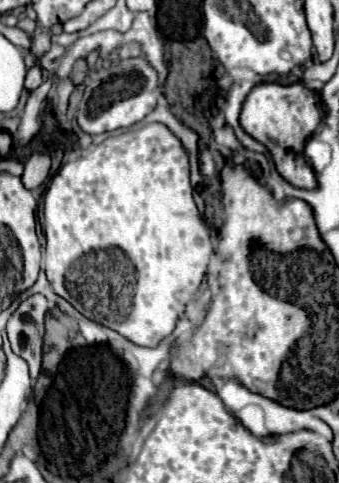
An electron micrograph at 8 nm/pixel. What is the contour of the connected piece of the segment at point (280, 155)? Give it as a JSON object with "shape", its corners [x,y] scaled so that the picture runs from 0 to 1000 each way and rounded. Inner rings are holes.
{"shape":[[[770,170],[758,174],[711,219],[705,253],[717,269],[770,294],[805,323],[817,356],[876,389],[929,389],[929,356],[894,323],[894,302],[906,286],[935,269],[953,244],[947,219],[923,186],[900,174],[823,174],[823,170]]]}

